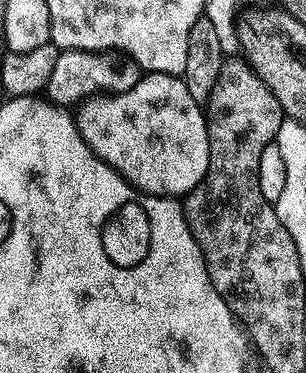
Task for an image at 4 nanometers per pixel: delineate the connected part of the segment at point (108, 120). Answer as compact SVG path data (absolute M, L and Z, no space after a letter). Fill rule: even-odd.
M148 73L130 90L93 97L79 111L80 138L90 145L91 154L106 161L137 192L186 197L203 184L210 161L208 120L202 104L190 97L183 78Z

